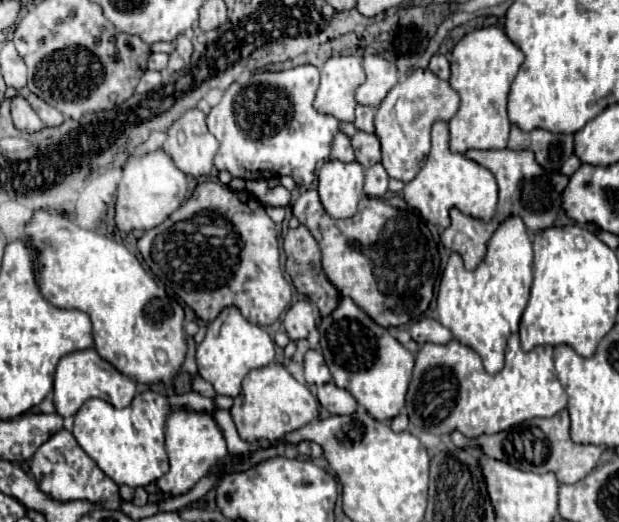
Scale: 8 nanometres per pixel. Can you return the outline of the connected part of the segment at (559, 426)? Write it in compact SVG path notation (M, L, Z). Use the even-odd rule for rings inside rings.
M561 410L559 414L555 414L551 418L527 420L523 424L517 424L509 430L503 430L503 432L497 432L491 436L481 434L477 438L465 438L463 434L453 432L451 440L459 448L477 448L485 456L489 456L493 460L507 462L507 464L511 464L519 470L525 470L525 472L537 472L537 474L555 472L555 476L561 484L575 484L577 480L583 480L599 464L599 458L603 454L601 446L591 446L591 444L583 446L583 444L575 444L569 438L567 410ZM521 446L523 446L523 450L521 450Z

